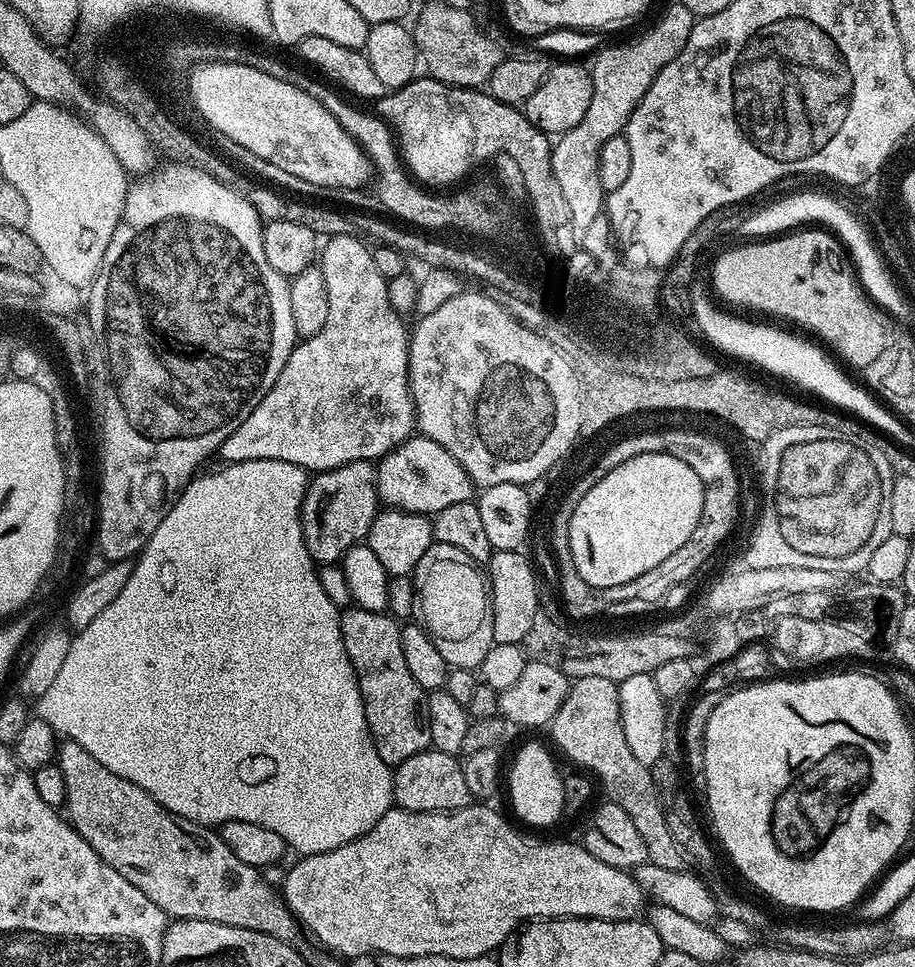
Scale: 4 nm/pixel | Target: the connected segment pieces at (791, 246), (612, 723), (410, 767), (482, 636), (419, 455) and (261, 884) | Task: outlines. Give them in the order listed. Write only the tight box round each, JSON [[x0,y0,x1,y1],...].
[[716,232,890,370],[550,678,686,870],[392,750,473,812],[412,542,494,669],[376,438,474,514],[54,739,302,946]]

